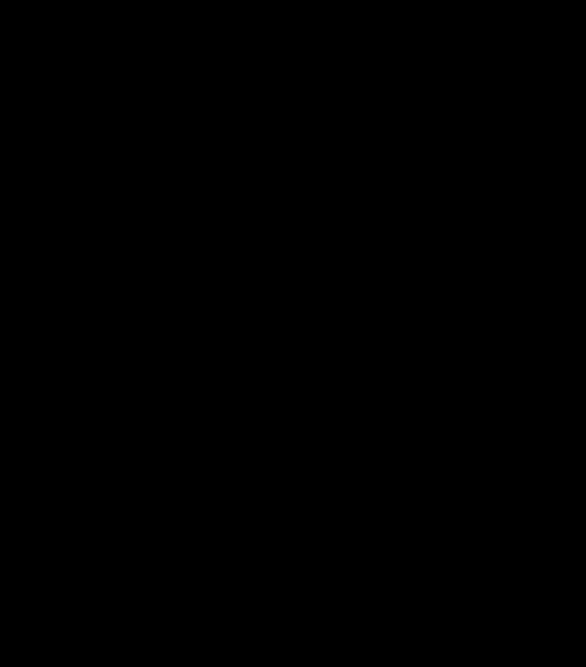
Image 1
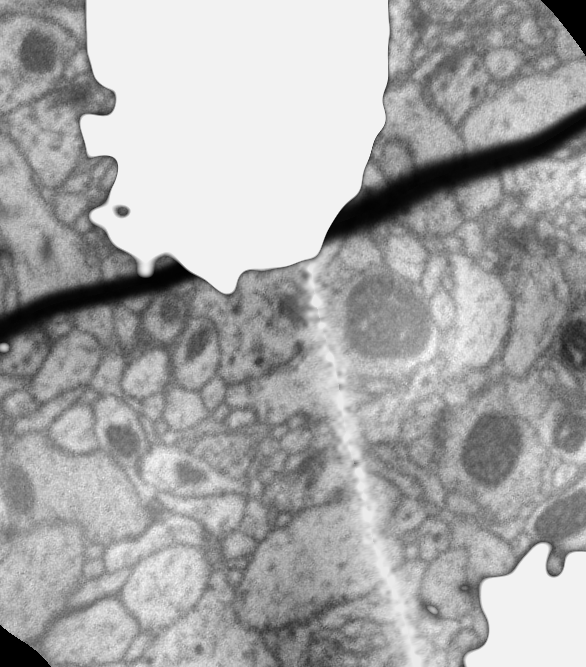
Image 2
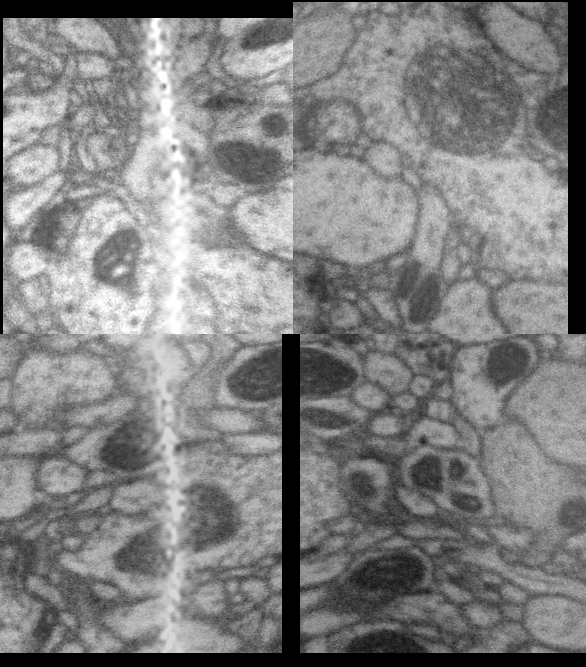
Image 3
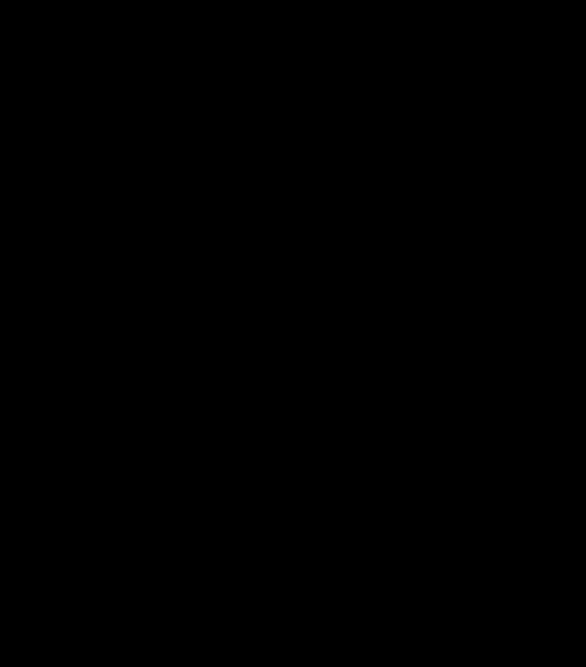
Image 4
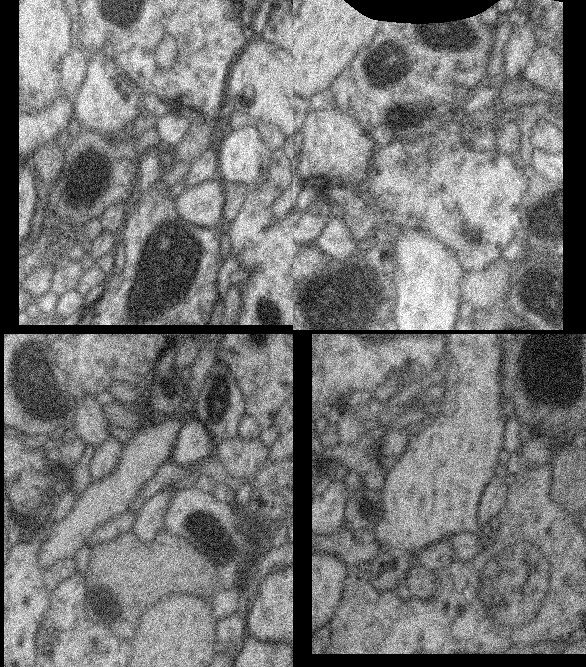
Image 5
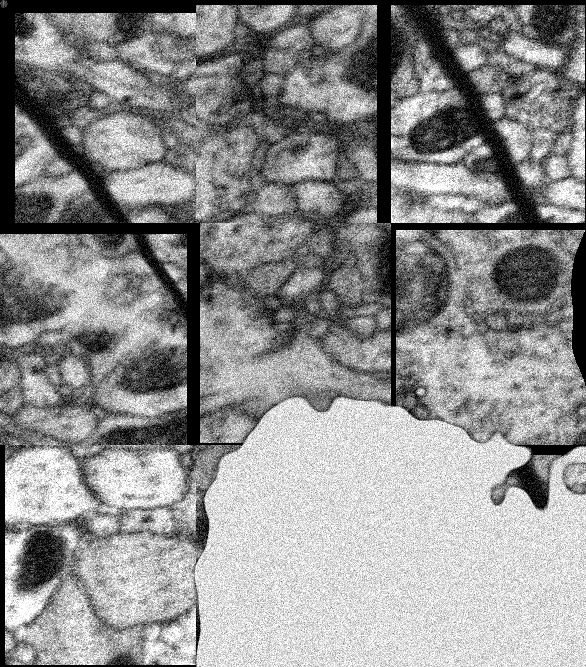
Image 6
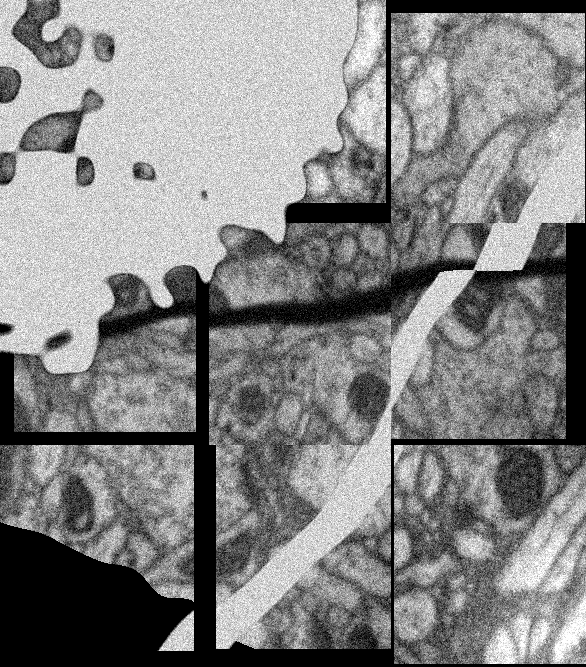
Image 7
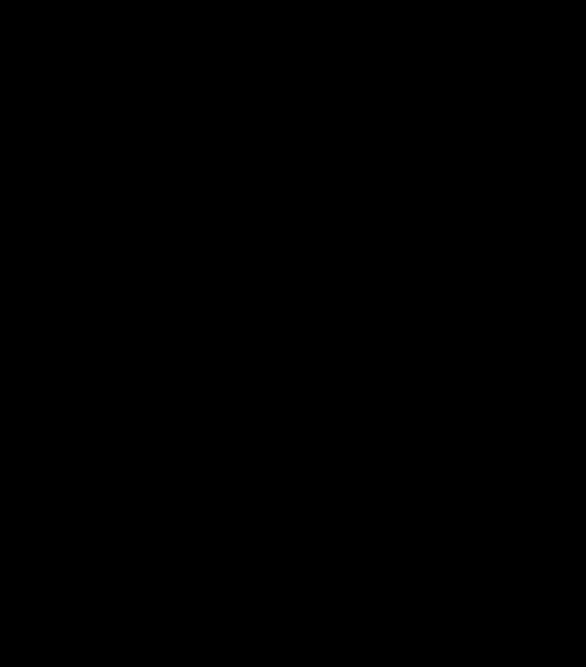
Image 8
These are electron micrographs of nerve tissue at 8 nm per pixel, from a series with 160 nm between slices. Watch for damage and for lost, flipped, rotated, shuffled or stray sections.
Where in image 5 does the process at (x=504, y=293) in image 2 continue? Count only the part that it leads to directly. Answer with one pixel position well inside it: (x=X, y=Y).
(x=432, y=495)

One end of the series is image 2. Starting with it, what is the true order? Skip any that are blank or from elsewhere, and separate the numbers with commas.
2, 5, 6, 3, 7

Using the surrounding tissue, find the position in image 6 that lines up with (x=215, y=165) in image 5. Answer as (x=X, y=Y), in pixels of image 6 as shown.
(x=302, y=34)

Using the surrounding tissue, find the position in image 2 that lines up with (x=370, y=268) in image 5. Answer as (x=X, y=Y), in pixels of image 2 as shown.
(x=424, y=294)

